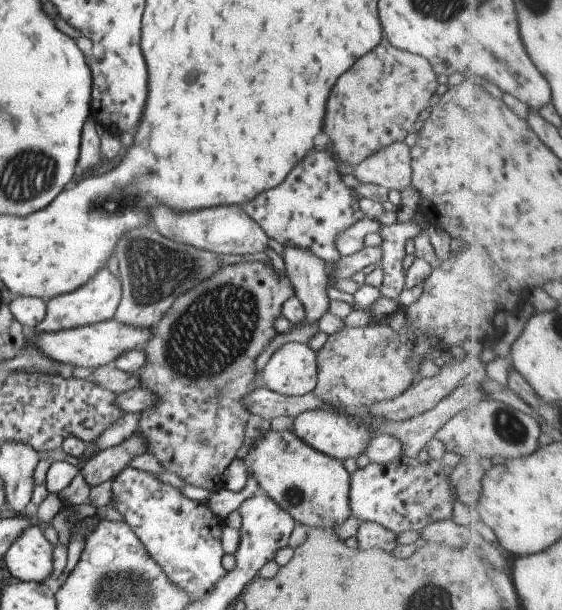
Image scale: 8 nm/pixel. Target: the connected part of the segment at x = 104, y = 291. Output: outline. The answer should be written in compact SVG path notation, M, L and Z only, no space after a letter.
M107 267L102 268L102 270L98 270L98 274L94 278L90 278L78 290L55 296L47 301L46 316L34 330L36 333L50 334L50 332L70 330L70 328L80 328L81 326L90 326L91 324L110 320L118 308L121 294L122 287L118 276L114 276Z

